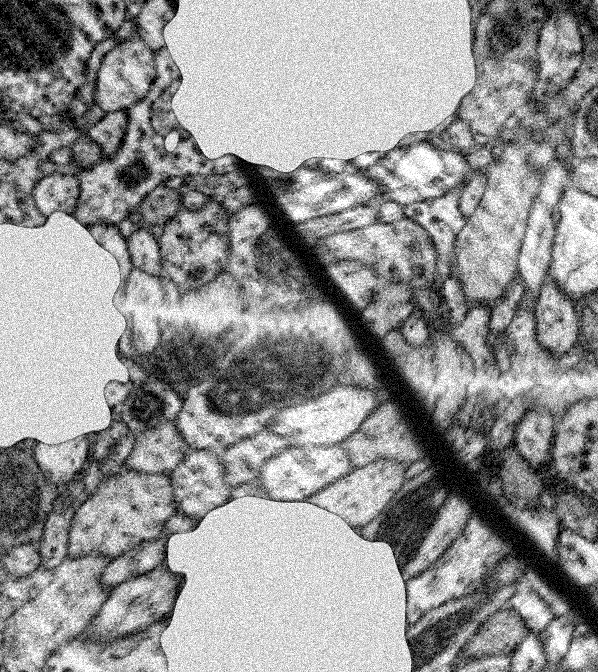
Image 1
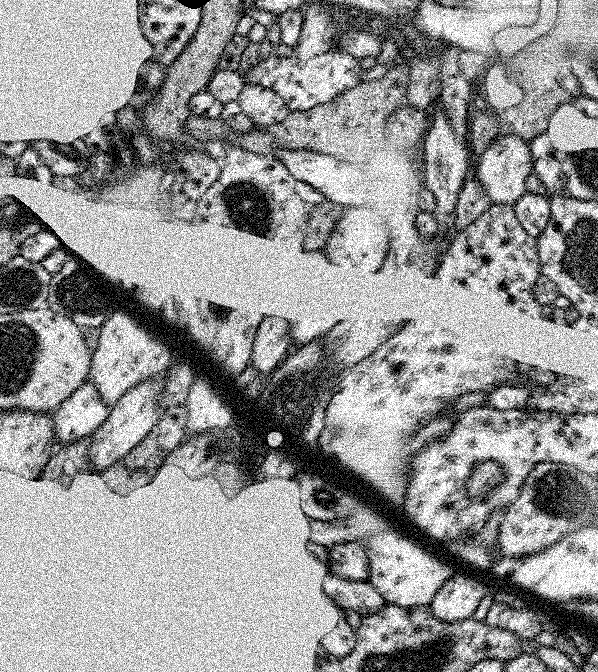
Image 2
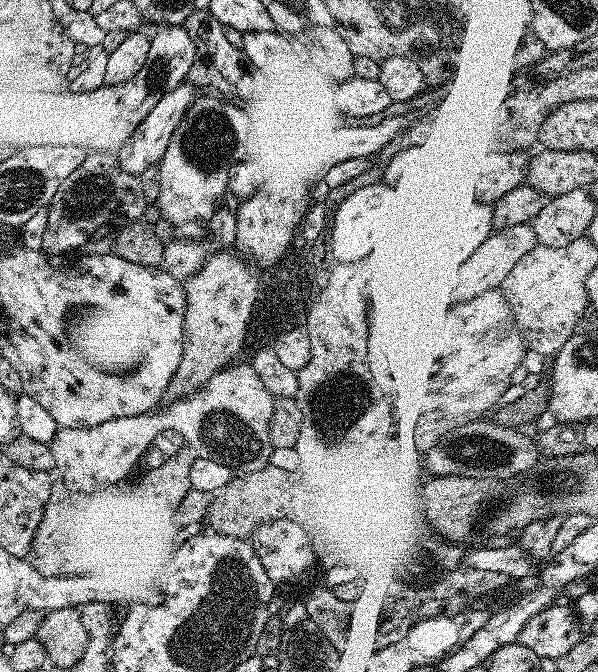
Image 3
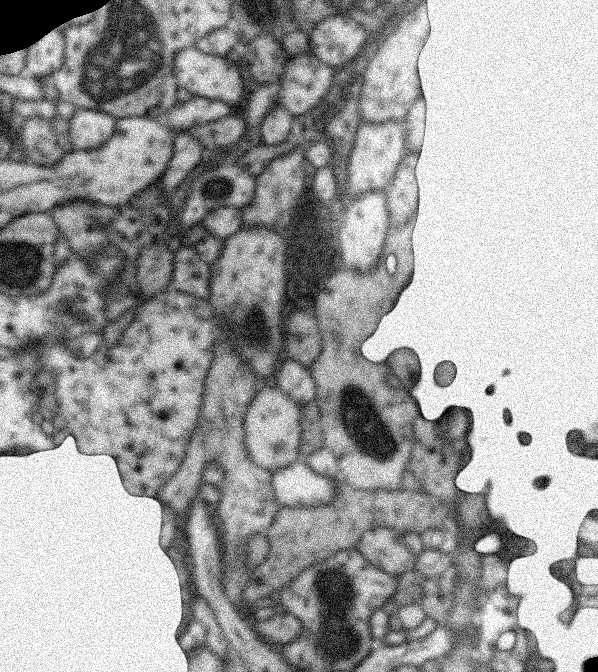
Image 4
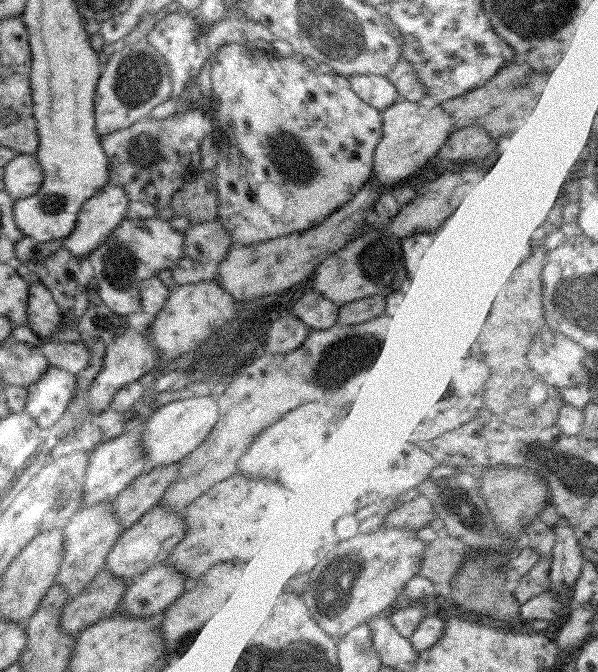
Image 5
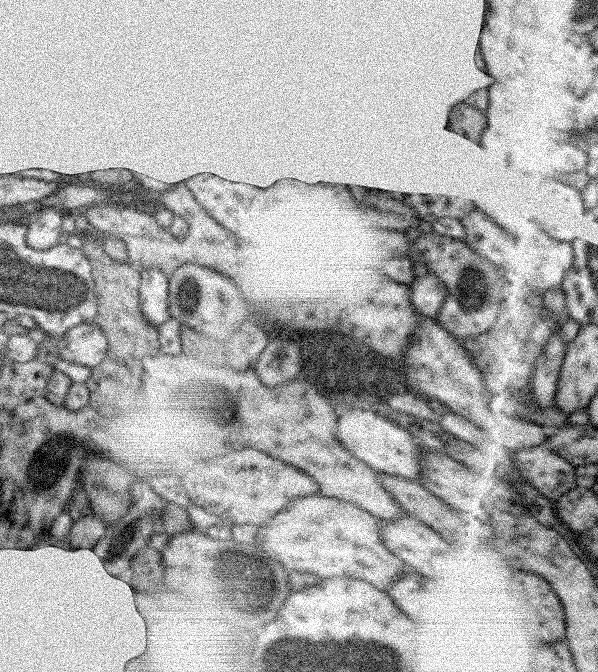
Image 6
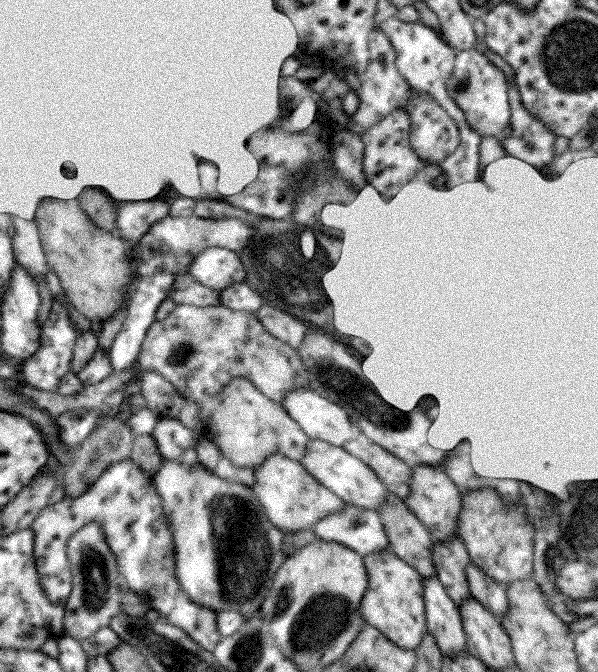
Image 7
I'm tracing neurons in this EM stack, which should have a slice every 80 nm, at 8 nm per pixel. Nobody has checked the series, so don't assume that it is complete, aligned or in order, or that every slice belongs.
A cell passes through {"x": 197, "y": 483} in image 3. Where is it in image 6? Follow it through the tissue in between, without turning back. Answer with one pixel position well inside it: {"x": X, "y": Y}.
{"x": 152, "y": 294}

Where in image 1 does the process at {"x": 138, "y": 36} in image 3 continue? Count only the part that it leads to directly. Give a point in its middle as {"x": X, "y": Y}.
{"x": 57, "y": 197}

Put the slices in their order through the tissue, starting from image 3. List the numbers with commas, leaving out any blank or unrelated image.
3, 5, 6, 4, 2, 7, 1

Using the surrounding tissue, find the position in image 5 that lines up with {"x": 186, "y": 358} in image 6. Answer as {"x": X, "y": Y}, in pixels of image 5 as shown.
{"x": 384, "y": 316}

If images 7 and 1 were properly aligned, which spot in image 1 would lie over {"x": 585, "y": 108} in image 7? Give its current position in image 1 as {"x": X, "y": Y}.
{"x": 14, "y": 87}

